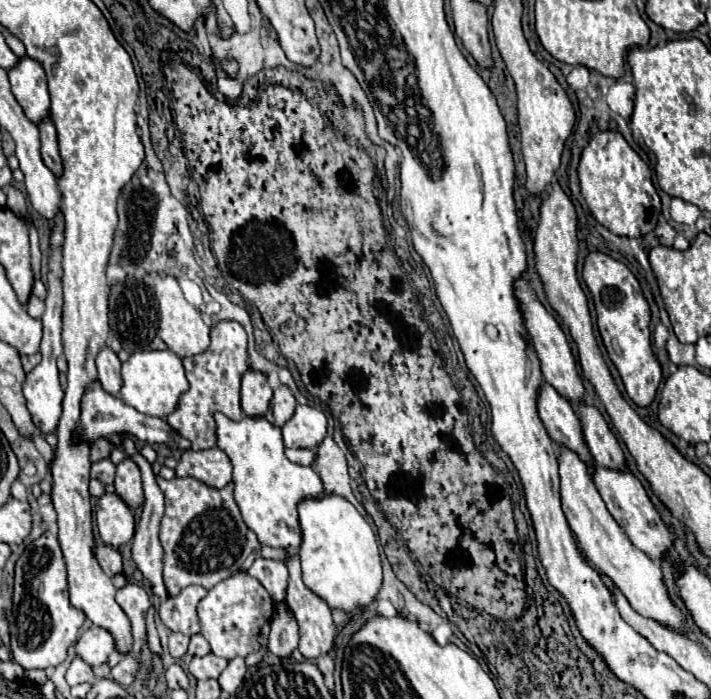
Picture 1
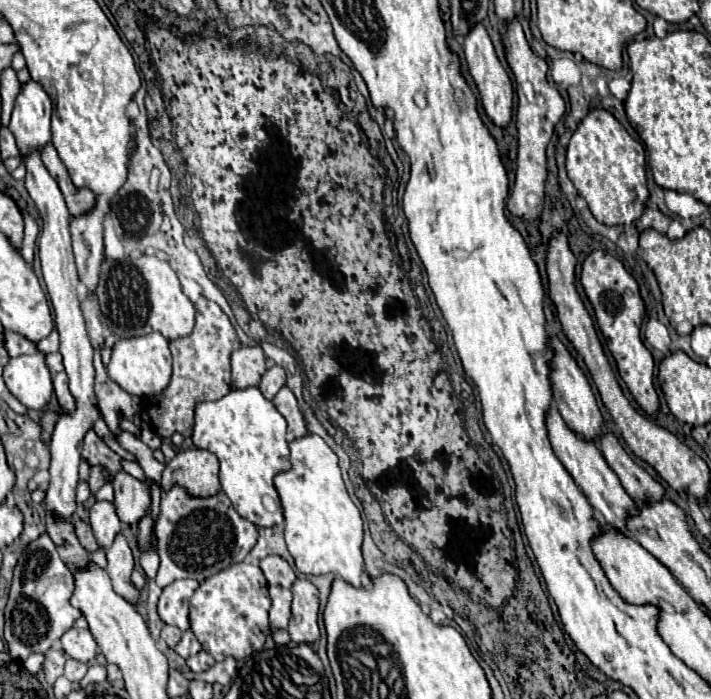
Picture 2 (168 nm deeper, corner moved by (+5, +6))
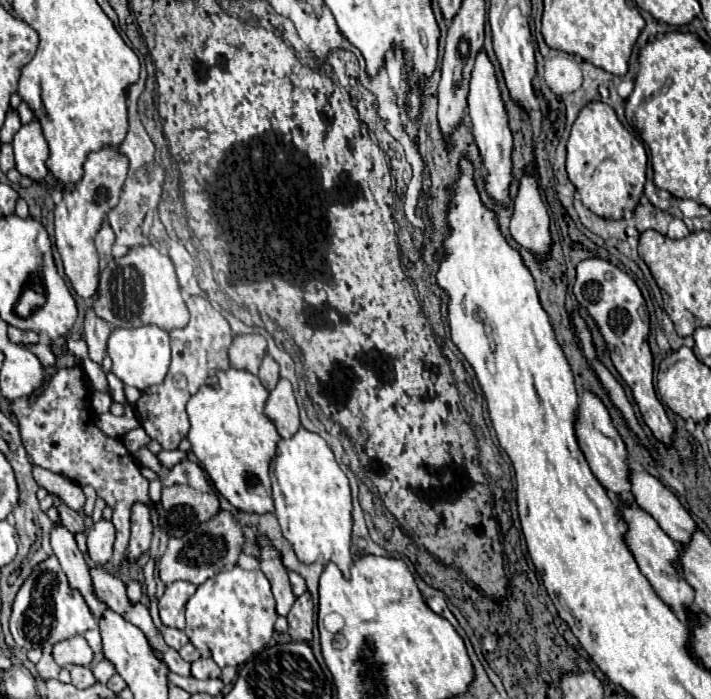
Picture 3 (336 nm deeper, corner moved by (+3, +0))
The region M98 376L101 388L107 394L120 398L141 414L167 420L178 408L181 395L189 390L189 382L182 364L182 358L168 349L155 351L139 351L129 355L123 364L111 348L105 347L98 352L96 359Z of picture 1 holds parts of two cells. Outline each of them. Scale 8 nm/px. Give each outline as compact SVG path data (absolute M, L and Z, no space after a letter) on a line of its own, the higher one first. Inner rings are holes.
M109 346L105 347L101 352L98 352L96 367L98 372L96 381L100 382L103 391L118 398L122 387L122 362L120 362L118 355Z
M168 349L139 351L129 355L121 367L122 387L118 396L141 414L167 420L178 408L181 395L189 390L189 382L182 364L182 358Z

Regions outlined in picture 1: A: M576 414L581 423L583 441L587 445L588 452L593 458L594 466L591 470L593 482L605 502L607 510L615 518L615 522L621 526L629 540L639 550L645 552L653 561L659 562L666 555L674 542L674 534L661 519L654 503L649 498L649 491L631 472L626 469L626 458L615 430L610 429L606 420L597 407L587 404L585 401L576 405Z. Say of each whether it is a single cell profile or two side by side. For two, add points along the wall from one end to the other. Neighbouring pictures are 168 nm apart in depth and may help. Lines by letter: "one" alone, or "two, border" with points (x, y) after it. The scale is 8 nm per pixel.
A: two, border (594, 464), (597, 463), (604, 467), (626, 470)

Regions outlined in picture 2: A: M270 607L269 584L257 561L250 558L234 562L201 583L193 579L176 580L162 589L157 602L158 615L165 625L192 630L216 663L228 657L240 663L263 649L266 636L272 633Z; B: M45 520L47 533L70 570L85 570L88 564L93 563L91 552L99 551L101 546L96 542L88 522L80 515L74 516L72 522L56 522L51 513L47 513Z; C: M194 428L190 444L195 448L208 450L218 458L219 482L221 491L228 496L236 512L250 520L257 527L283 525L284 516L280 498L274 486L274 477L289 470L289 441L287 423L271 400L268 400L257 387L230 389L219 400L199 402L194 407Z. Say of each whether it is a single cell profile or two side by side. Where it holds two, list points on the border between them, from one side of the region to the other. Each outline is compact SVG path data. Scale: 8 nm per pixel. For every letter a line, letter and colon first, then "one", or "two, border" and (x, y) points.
A: two, border (199, 583), (188, 600), (190, 628)
B: two, border (72, 522), (77, 540), (90, 553)
C: one

